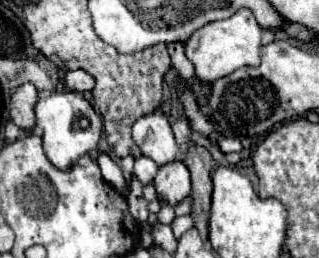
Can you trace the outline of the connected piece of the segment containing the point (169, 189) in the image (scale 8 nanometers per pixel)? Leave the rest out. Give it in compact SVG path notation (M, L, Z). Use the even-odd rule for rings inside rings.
M173 160L159 166L159 172L155 176L155 188L159 198L163 198L171 206L177 206L183 198L187 198L191 192L191 180L183 160Z

